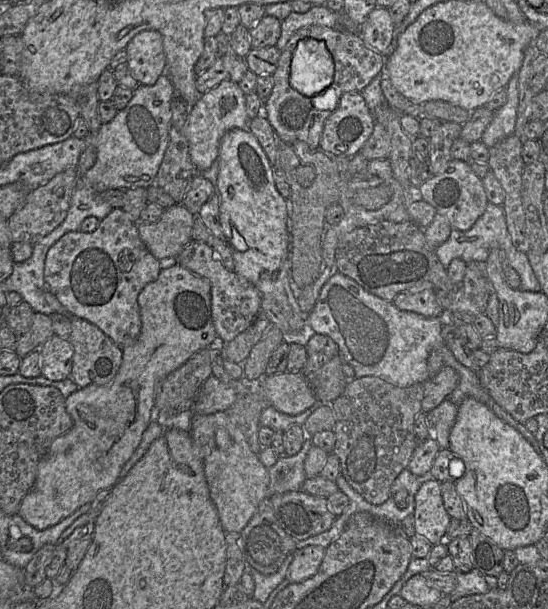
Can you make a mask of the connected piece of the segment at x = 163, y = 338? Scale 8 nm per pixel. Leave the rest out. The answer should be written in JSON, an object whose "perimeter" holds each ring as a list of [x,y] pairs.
{"perimeter":[[[180,264],[162,269],[158,278],[139,293],[138,305],[141,331],[137,338],[124,341],[121,347],[122,363],[115,378],[104,385],[90,384],[79,388],[65,398],[66,410],[73,420],[73,426],[52,442],[39,461],[35,483],[23,498],[18,512],[38,530],[56,525],[82,505],[91,504],[99,491],[116,485],[122,467],[140,444],[144,431],[155,416],[158,385],[196,352],[209,347],[217,337],[211,315],[210,282]]]}

